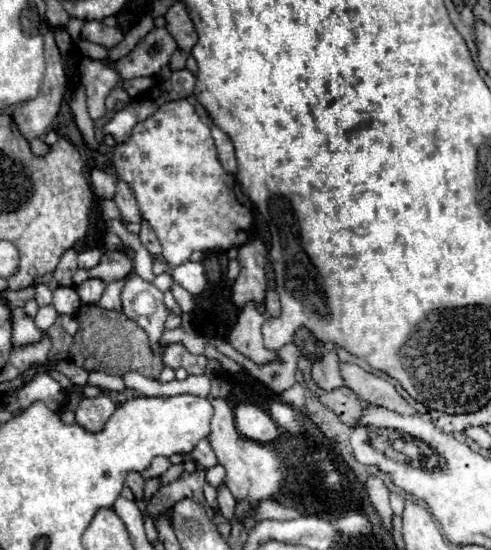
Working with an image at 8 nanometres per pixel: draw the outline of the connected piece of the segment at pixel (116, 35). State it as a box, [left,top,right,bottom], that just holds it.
[82,21,122,49]

